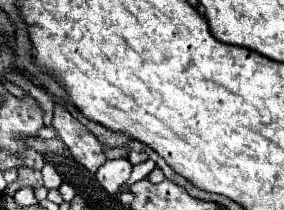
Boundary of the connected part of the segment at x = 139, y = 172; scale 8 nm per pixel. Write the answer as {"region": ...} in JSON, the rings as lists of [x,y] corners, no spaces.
{"region":[[[148,159],[138,165],[133,166],[130,178],[119,188],[119,193],[128,192],[127,187],[136,183],[137,181],[147,177],[149,173],[156,167],[156,164],[153,160]]]}

